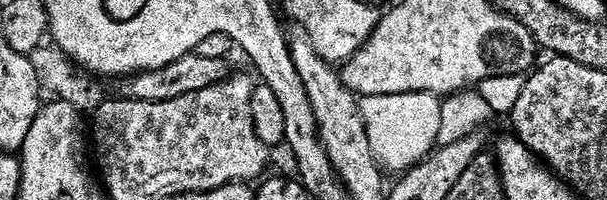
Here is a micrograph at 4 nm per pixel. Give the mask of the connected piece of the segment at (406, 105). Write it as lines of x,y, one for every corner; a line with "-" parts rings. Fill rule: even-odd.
385,94
384,96
368,96
361,99
364,124
368,128
368,144
372,144
372,152
376,156
383,171
401,176
418,163
429,158
438,146
437,136
440,134
441,106
443,99
437,94

